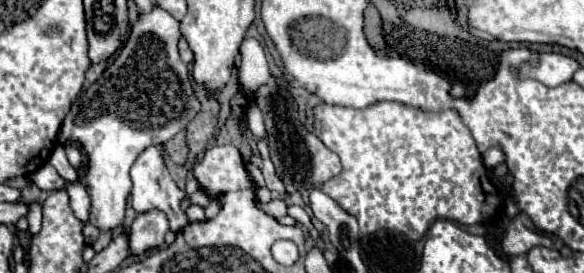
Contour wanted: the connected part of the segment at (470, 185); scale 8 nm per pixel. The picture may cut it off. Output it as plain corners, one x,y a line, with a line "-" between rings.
376,103
368,109
350,109
334,105
318,105
314,109
316,123
314,133
320,141
340,155
344,173
324,183
324,191
352,213
360,223
360,233
368,235
378,229
394,229
420,241
436,219
450,219
462,225
486,223
500,213
504,197
494,189
488,179
488,171
482,163
482,155
476,147
470,129
462,123
454,109
440,113
420,111
400,103

